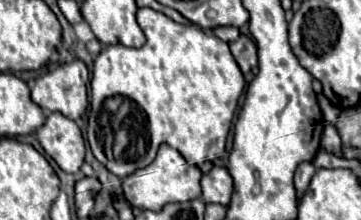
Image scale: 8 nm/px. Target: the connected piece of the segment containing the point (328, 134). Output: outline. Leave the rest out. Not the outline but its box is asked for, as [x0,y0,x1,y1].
[321,123,343,157]

